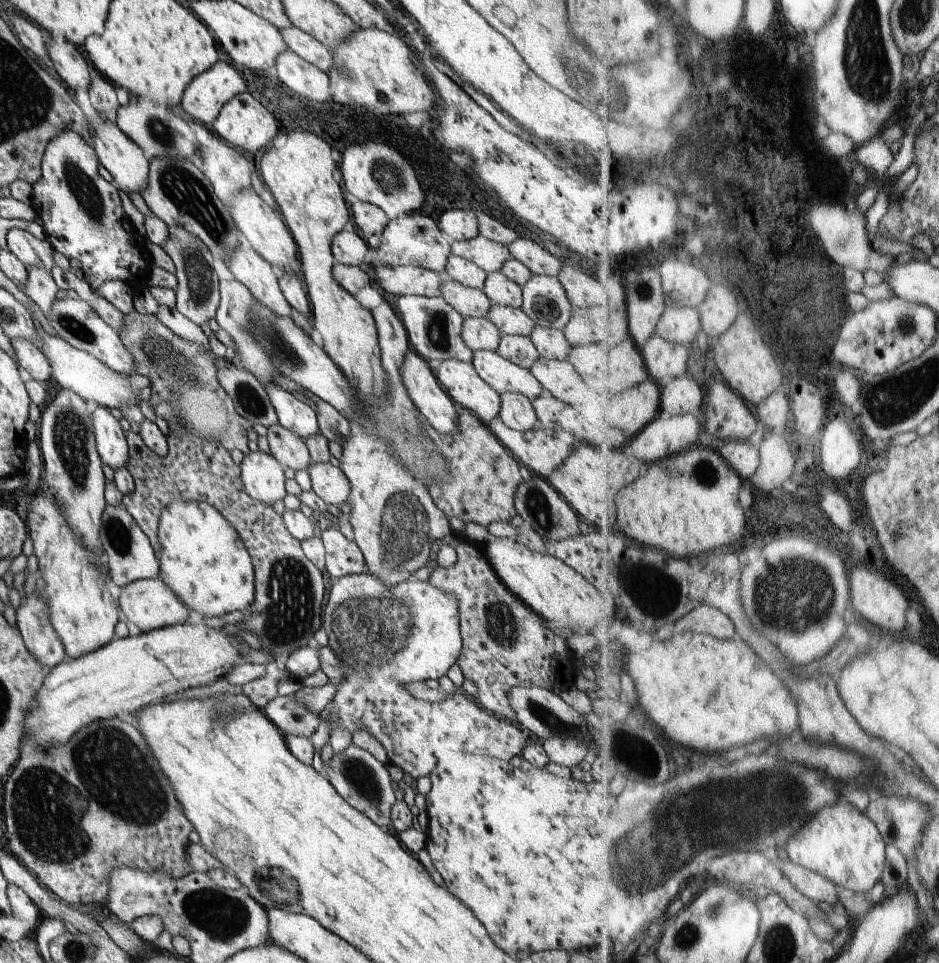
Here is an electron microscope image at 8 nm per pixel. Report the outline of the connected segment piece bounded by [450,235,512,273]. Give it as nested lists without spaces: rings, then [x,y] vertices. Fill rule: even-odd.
[[[478,235],[467,241],[450,241],[452,254],[472,260],[487,273],[499,271],[503,262],[511,256],[507,245],[488,240]]]

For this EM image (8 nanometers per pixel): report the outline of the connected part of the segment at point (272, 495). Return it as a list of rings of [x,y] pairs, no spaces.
[[[262,450],[250,451],[241,463],[243,488],[265,505],[273,505],[286,496],[286,477],[283,464],[272,454]]]

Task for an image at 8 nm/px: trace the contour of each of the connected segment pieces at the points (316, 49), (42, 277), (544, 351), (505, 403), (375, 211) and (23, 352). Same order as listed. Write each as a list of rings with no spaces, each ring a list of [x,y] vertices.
[[[288,27],[281,29],[280,32],[288,45],[288,49],[306,59],[306,62],[317,66],[320,70],[327,73],[331,72],[335,65],[335,56],[327,46],[298,27]]]
[[[30,265],[26,270],[27,281],[23,286],[23,292],[34,300],[46,318],[50,319],[51,306],[55,299],[61,295],[61,291],[46,267]]]
[[[536,325],[530,338],[540,358],[568,360],[572,346],[566,340],[563,329],[544,328]]]
[[[504,393],[500,395],[500,398],[499,417],[508,428],[526,432],[539,427],[536,411],[527,396],[518,393]]]
[[[358,199],[349,200],[352,222],[358,226],[360,234],[368,240],[372,234],[381,234],[390,222],[387,214],[379,207]]]
[[[14,337],[10,342],[17,364],[26,370],[32,379],[47,383],[49,378],[54,377],[48,359],[36,344],[22,337]]]

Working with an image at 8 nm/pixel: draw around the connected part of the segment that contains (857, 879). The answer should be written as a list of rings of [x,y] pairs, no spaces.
[[[841,799],[836,804],[826,805],[820,813],[815,813],[809,824],[790,840],[786,850],[790,858],[812,870],[821,872],[836,884],[847,886],[858,892],[866,892],[882,884],[886,863],[889,860],[887,851],[889,845],[881,826],[878,826],[878,823],[868,814],[868,810],[862,811],[856,804]]]

